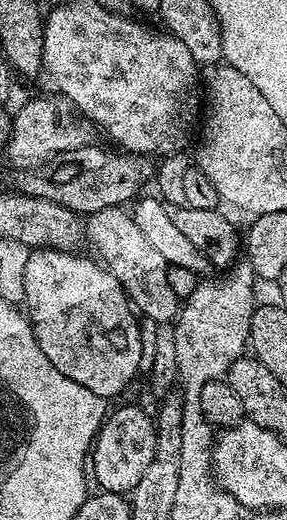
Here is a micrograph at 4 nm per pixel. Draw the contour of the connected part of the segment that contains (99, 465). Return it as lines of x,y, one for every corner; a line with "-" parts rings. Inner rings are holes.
125,405
106,416
97,439
93,442
93,473
106,493
132,494
143,473
155,459
157,426
152,416
133,405

